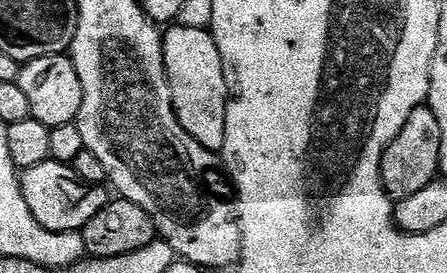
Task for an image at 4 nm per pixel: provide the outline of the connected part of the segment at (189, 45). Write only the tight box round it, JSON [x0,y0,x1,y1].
[163,23,227,153]

